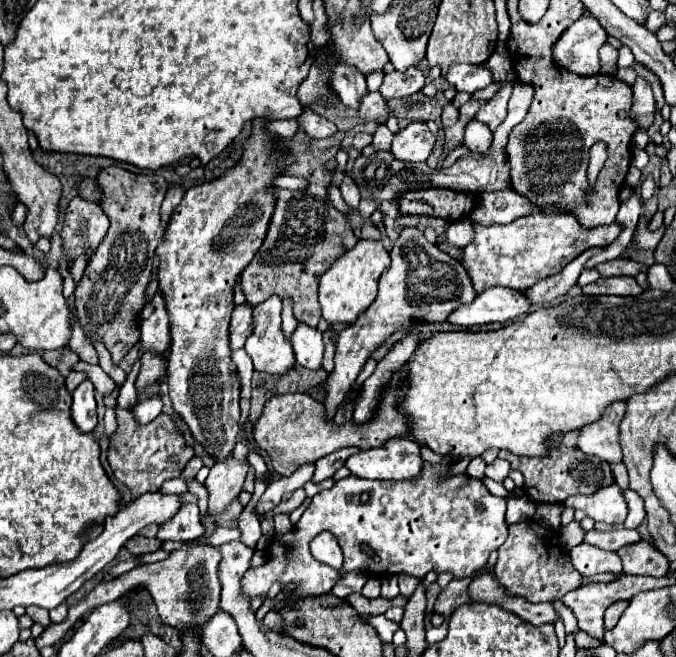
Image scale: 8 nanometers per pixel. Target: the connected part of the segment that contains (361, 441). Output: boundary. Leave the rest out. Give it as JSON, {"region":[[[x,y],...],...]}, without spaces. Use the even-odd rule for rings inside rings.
{"region":[[[399,370],[393,376],[393,380],[389,382],[389,388],[383,396],[377,416],[371,422],[361,424],[361,426],[355,426],[353,422],[345,422],[341,426],[335,422],[325,422],[323,420],[325,410],[323,410],[321,402],[313,400],[309,394],[273,396],[265,402],[261,416],[253,424],[255,444],[271,456],[271,464],[273,464],[275,472],[281,476],[291,476],[301,464],[317,462],[321,456],[327,456],[345,446],[359,446],[361,450],[377,448],[383,442],[387,442],[389,438],[405,436],[405,432],[407,432],[405,418],[395,410],[401,396],[403,396],[403,390],[401,390],[401,370]]]}

